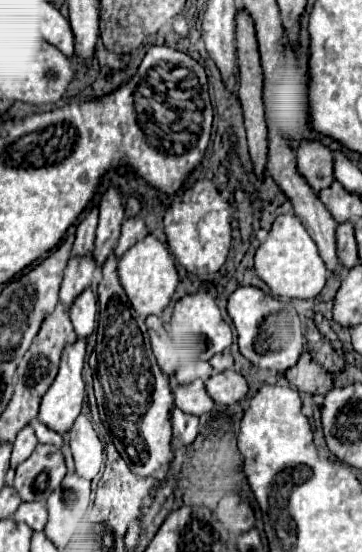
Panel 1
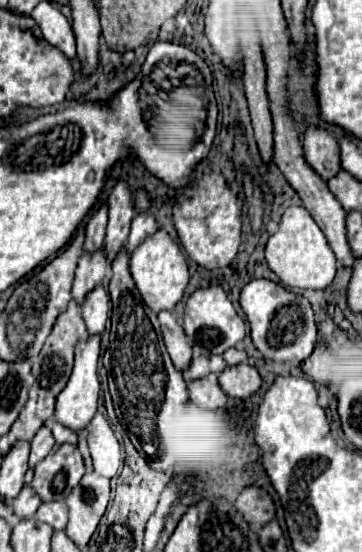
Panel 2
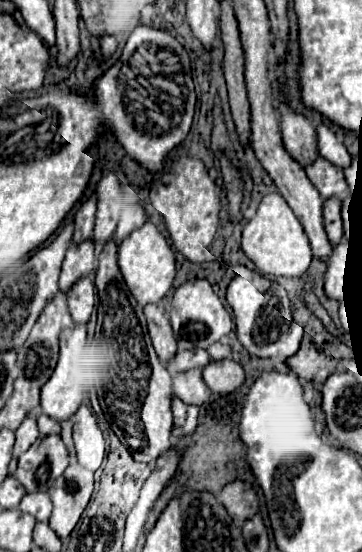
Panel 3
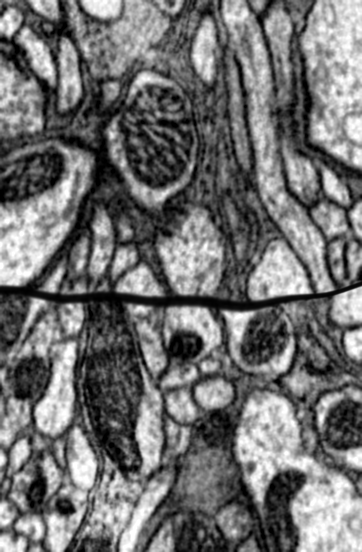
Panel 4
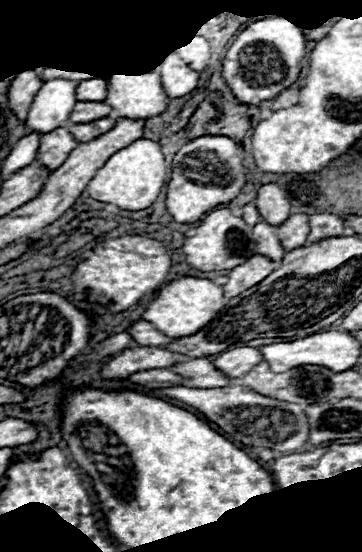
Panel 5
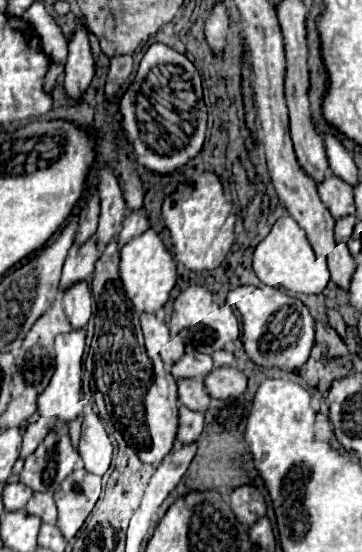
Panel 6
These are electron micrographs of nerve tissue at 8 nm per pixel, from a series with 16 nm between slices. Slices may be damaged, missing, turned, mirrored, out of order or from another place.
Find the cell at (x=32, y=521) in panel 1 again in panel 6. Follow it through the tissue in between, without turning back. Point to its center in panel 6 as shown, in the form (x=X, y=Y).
(x=42, y=505)

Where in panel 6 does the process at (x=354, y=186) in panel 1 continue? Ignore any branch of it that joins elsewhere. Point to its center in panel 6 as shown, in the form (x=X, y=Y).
(x=341, y=161)

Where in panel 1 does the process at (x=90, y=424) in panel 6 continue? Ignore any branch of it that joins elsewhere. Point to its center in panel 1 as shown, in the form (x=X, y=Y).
(x=88, y=451)

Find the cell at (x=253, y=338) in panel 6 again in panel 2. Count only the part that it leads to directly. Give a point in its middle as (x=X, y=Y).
(x=284, y=328)

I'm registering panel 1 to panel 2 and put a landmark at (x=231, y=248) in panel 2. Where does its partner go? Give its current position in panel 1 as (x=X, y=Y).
(x=221, y=254)

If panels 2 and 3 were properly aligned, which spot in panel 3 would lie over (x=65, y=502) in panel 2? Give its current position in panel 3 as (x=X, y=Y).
(x=47, y=494)

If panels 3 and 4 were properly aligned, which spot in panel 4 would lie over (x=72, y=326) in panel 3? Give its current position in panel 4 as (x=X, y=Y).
(x=63, y=342)

